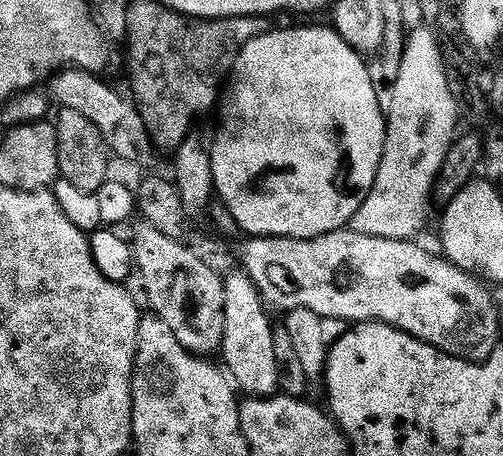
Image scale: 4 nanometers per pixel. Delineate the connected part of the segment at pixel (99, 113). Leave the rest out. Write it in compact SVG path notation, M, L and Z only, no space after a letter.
M67 69L59 71L50 76L48 80L48 98L55 108L63 111L75 111L80 113L80 117L88 117L88 121L92 121L92 125L96 125L96 129L100 133L100 137L106 143L106 149L110 152L115 160L123 159L126 163L150 163L156 156L156 149L150 142L150 137L142 125L142 118L138 115L138 110L134 107L133 102L129 98L121 99L112 88L106 83L101 83L101 78L87 71L75 71Z

